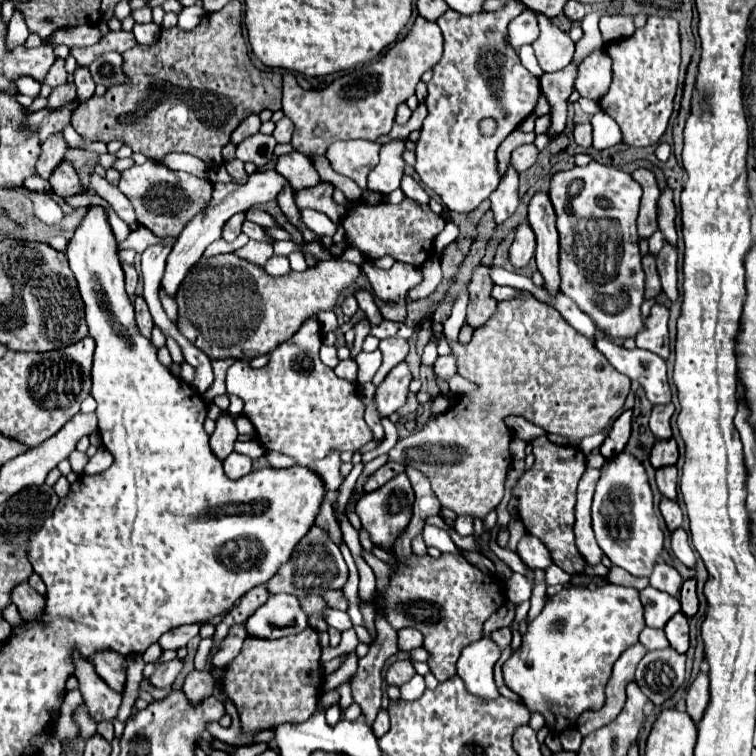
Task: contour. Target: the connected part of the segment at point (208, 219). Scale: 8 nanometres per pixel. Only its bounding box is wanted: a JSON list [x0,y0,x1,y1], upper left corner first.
[162,169,290,299]

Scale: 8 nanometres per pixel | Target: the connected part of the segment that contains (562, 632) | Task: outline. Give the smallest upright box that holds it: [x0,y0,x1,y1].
[504,585,644,733]

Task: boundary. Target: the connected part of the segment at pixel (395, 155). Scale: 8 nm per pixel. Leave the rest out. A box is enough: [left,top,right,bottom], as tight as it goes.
[368,139,406,195]

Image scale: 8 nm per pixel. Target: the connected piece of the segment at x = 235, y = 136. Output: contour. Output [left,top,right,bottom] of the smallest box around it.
[232,115,260,145]

